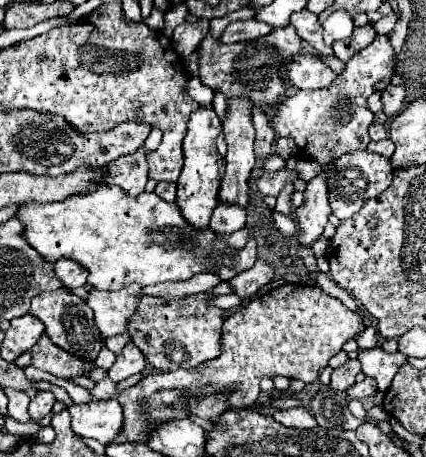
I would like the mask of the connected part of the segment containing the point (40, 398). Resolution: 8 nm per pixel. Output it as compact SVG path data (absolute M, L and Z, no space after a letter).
M37 392L37 396L29 404L29 416L33 422L41 422L45 414L51 412L55 404L55 396L51 392Z

